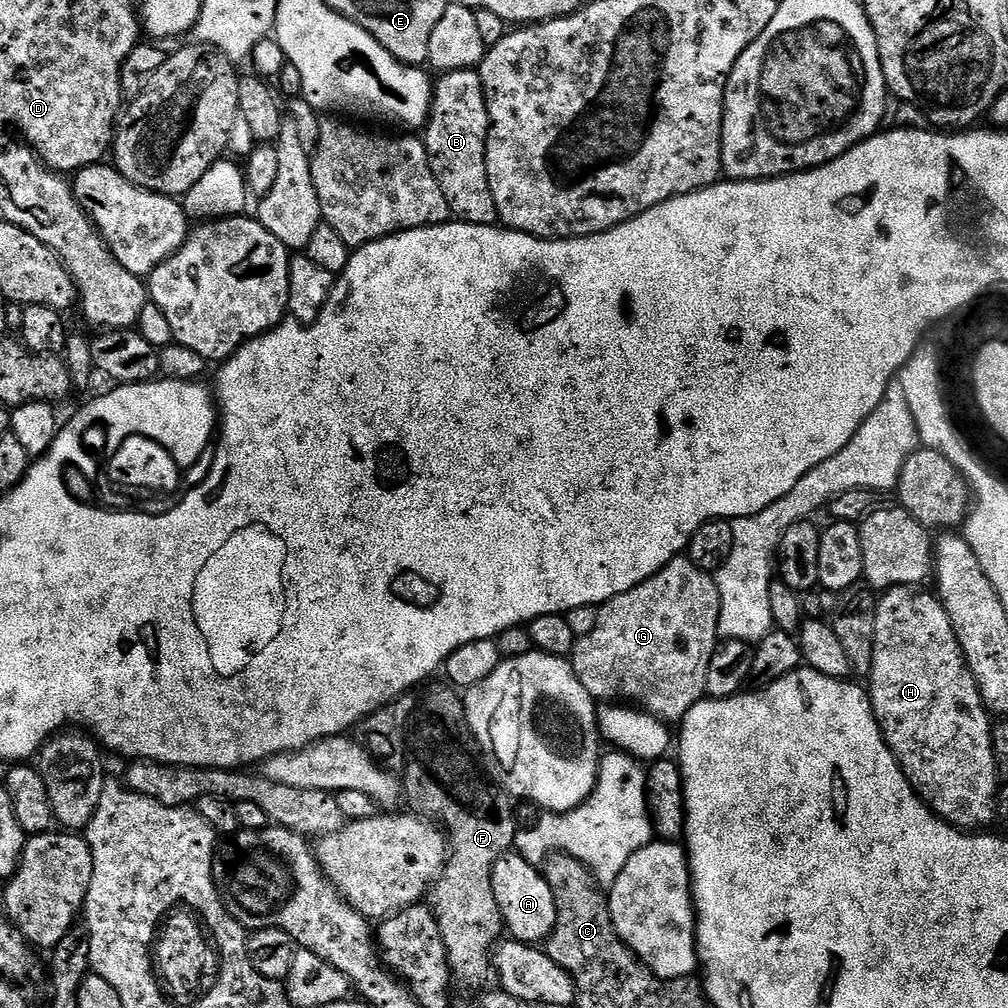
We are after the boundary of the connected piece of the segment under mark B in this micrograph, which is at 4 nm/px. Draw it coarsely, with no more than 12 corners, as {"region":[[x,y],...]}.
{"region":[[443,73],[422,132],[457,221],[495,225],[484,83]]}

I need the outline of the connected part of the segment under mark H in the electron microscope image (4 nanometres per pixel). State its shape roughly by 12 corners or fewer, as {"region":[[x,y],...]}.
{"region":[[939,595],[879,597],[866,691],[947,824],[998,820],[990,713]]}

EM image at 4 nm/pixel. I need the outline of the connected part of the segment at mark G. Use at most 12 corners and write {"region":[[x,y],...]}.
{"region":[[675,556],[599,605],[570,663],[665,722],[705,699],[713,573]]}

